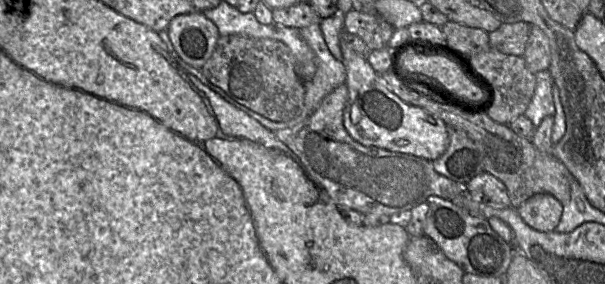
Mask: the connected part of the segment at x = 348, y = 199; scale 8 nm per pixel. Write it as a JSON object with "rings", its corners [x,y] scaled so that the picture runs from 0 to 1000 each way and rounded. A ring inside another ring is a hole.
{"rings":[[[569,292],[544,327],[506,426],[479,454],[455,461],[455,479],[496,556],[555,725],[580,732],[598,754],[645,764],[651,750],[679,739],[714,687],[749,708],[774,676],[770,648],[722,609],[711,563],[607,518],[583,489],[569,444],[574,356],[575,310]]]}

